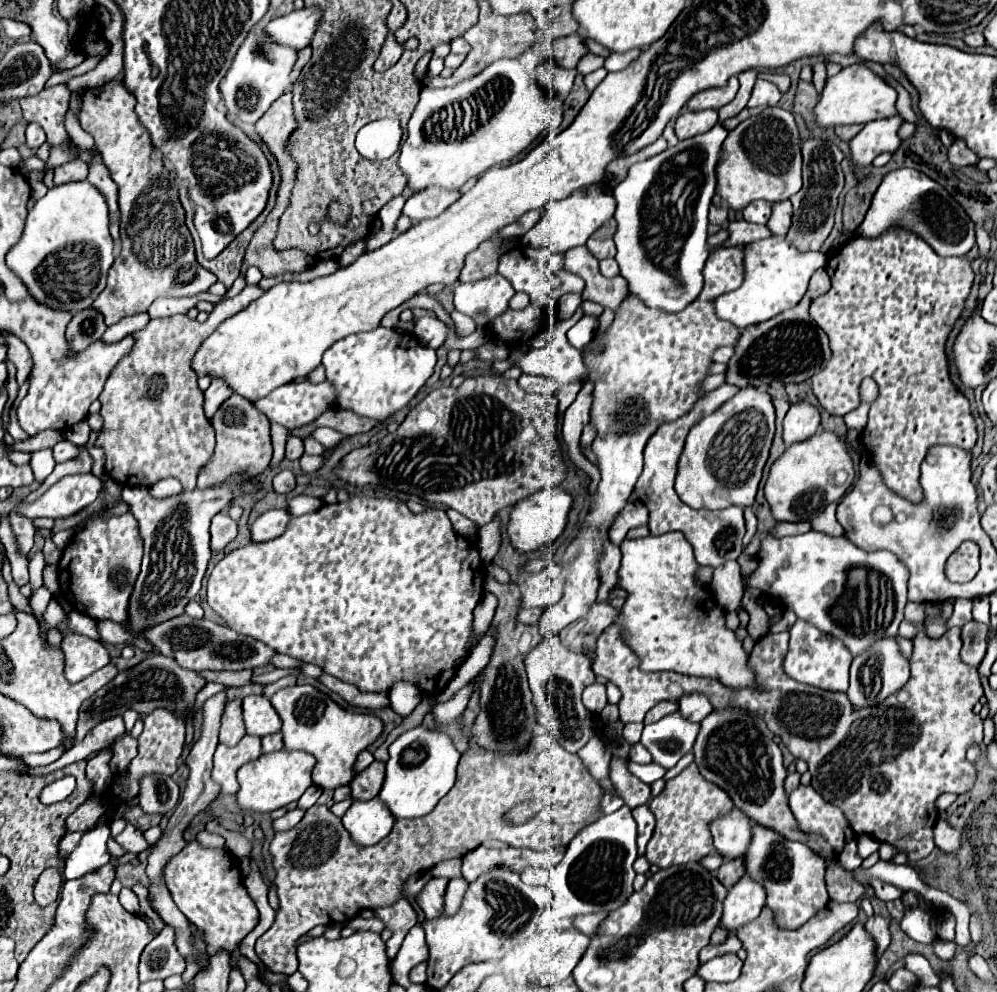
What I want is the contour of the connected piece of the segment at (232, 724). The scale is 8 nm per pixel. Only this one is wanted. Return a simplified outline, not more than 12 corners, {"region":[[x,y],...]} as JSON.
{"region":[[228,700],[218,738],[234,746],[242,736],[242,700]]}

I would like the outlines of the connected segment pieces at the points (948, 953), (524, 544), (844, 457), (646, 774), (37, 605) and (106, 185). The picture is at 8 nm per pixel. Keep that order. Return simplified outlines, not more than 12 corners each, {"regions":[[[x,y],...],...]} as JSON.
{"regions":[[[934,940],[936,956],[952,960],[956,954],[954,942]],[[550,486],[520,500],[508,520],[518,552],[554,544],[574,496]],[[828,430],[772,464],[764,494],[778,522],[810,522],[854,482]],[[656,762],[634,764],[628,768],[634,776],[649,785],[660,780],[666,770]],[[40,588],[40,596],[32,598],[32,606],[36,614],[44,614],[50,592]],[[100,154],[88,182],[104,194],[110,214],[118,212],[116,184],[104,170]]]}

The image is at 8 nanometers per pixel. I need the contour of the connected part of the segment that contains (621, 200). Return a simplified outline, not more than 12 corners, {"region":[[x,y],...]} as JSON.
{"region":[[728,130],[634,164],[612,190],[630,294],[676,314],[702,290]]}

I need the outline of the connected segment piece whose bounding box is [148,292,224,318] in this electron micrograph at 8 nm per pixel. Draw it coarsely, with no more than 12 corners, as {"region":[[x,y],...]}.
{"region":[[210,292],[192,298],[156,298],[150,318],[188,314],[202,300],[216,305],[223,297]]}

